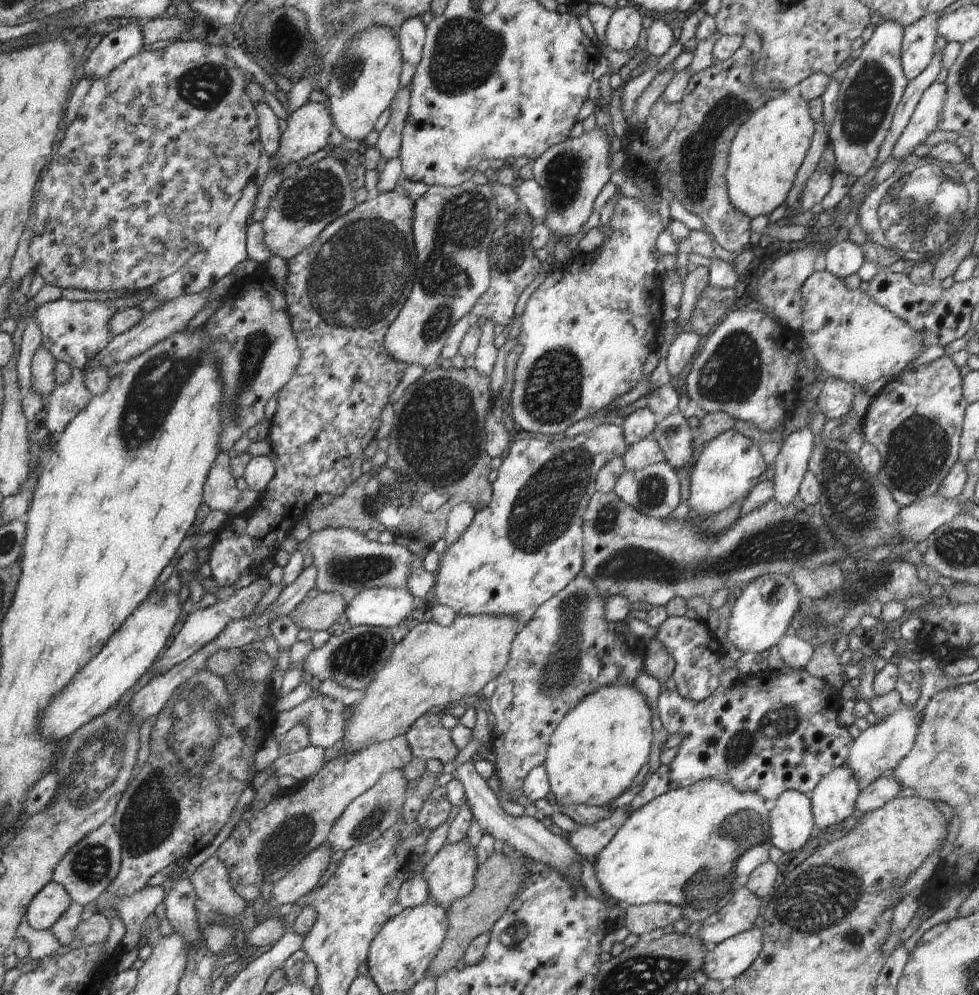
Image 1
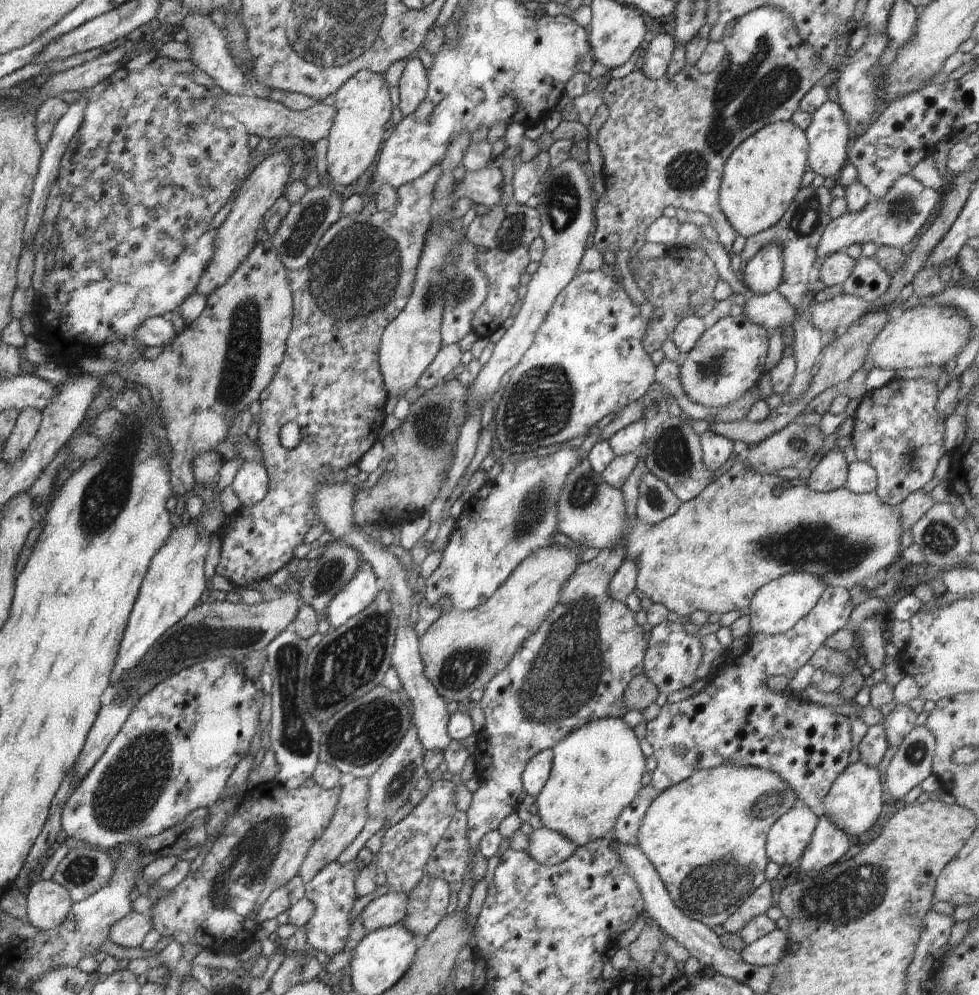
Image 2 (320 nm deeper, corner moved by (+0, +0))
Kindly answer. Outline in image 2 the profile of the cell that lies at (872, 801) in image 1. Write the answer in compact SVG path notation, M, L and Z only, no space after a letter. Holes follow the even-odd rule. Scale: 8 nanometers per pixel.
M921 722L897 746L884 784L891 801L903 799L914 786L933 774L935 746L935 736Z

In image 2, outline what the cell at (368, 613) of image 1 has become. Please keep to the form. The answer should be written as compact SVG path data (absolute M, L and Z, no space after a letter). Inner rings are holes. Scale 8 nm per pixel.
M365 560L359 564L354 576L343 586L338 594L328 603L327 617L329 624L338 628L351 616L361 613L380 590L378 580L371 564Z

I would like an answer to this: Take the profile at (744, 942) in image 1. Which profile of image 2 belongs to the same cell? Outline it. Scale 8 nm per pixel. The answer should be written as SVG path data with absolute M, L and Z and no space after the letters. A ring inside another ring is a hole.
M776 928L756 942L746 945L739 953L748 964L772 968L784 958L788 945L786 932Z

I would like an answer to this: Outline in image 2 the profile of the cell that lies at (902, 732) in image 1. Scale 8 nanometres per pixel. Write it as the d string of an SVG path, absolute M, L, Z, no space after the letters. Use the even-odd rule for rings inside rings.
M861 759L855 764L848 764L845 771L836 778L829 793L825 796L823 815L827 819L831 819L849 837L864 834L866 830L870 830L876 824L876 820L882 812L884 785L880 780L877 767L868 766Z

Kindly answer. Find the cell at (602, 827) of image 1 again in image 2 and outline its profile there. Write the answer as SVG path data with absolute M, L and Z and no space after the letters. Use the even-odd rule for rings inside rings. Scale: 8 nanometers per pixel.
M542 827L529 834L530 844L525 851L541 865L554 866L568 860L578 848L559 832Z

